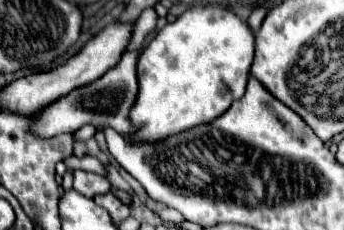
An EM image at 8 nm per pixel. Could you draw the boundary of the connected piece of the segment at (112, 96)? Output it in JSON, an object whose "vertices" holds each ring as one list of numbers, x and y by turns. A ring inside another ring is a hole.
{"vertices":[[139,51,125,53,121,57,119,65,109,69,97,81,93,81,89,85,83,85,83,87,77,87,71,93,67,93,67,95,59,97,57,101,53,101,51,105,43,107,39,113,35,113,31,117,29,131,35,133,39,139,57,137,57,135,63,135,63,133,71,133,73,135,83,125,93,125,97,131,103,131,103,129,111,127,111,129,115,129,121,135,135,133,137,127,133,125,129,113,131,113,131,107,135,105,135,97,139,93,137,59,139,59]]}

